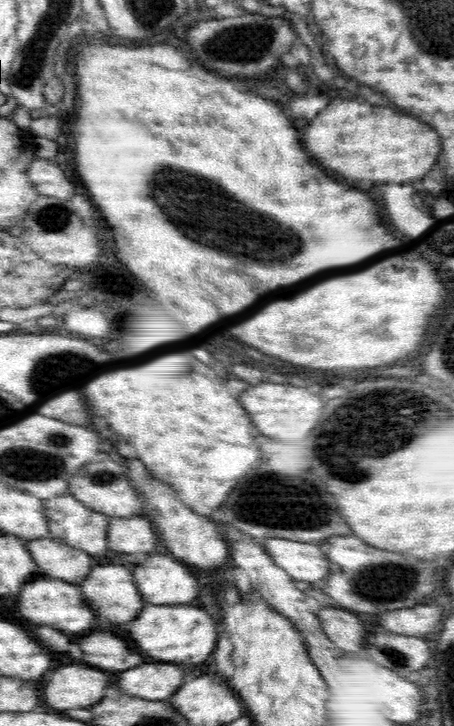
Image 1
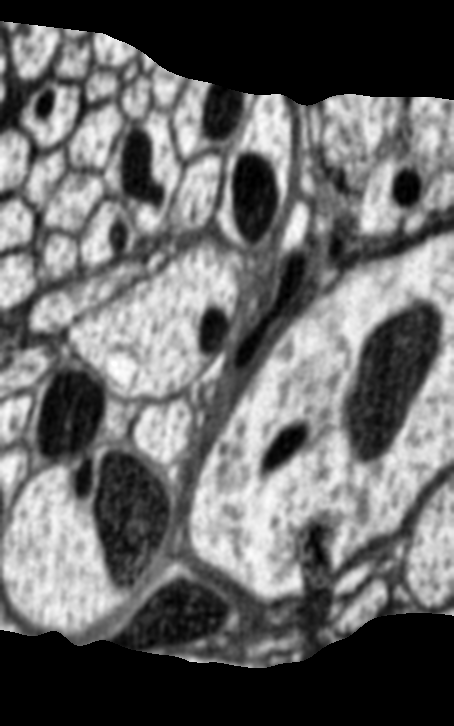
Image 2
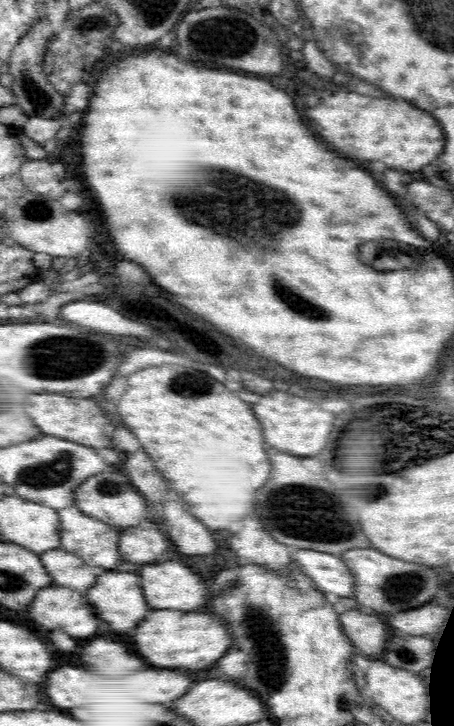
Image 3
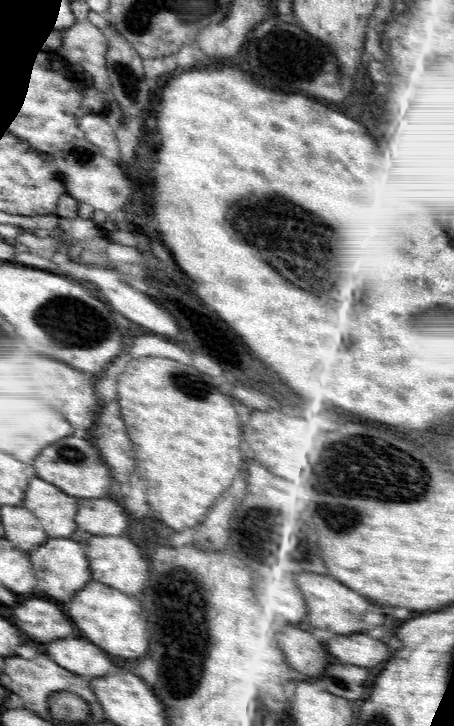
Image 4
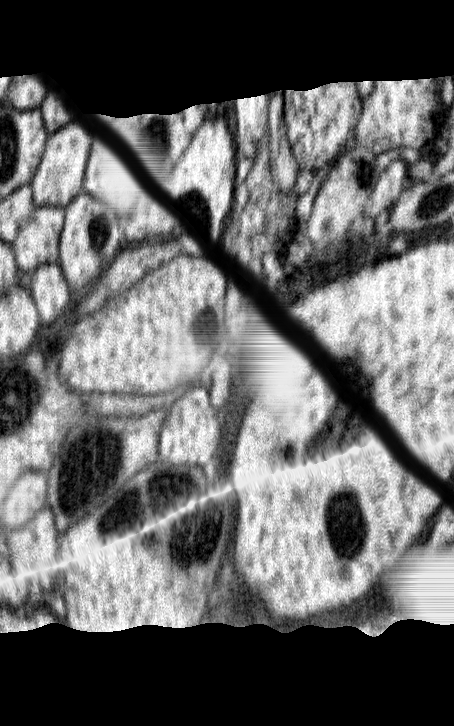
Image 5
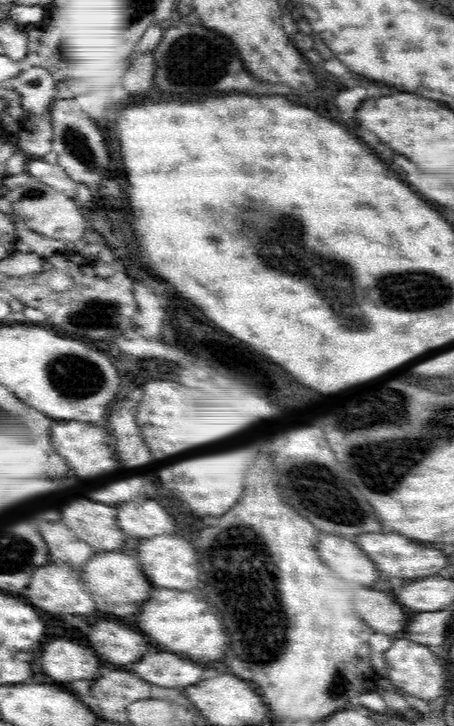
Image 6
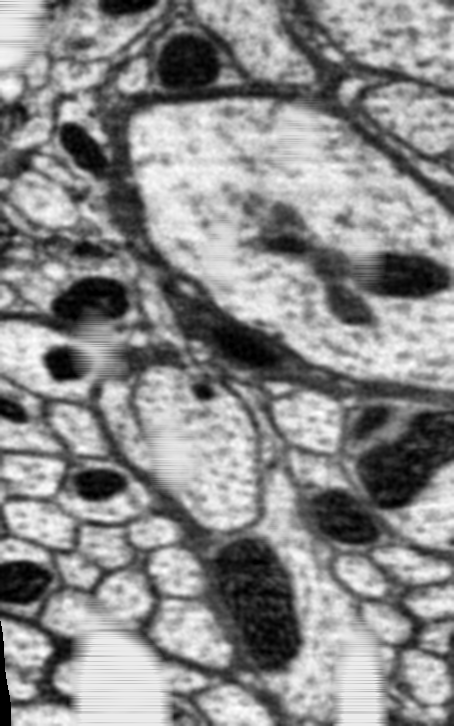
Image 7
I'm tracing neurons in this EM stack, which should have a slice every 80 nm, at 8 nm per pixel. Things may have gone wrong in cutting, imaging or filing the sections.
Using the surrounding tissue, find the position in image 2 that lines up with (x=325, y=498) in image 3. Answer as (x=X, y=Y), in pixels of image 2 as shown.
(x=85, y=440)

